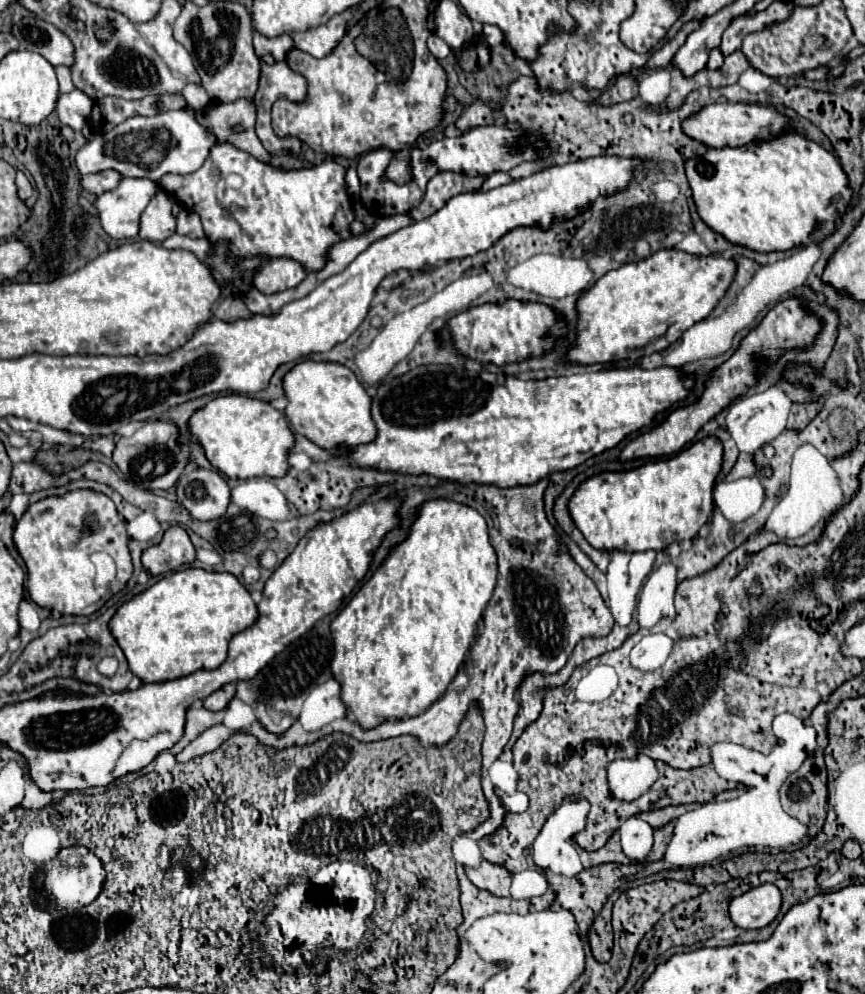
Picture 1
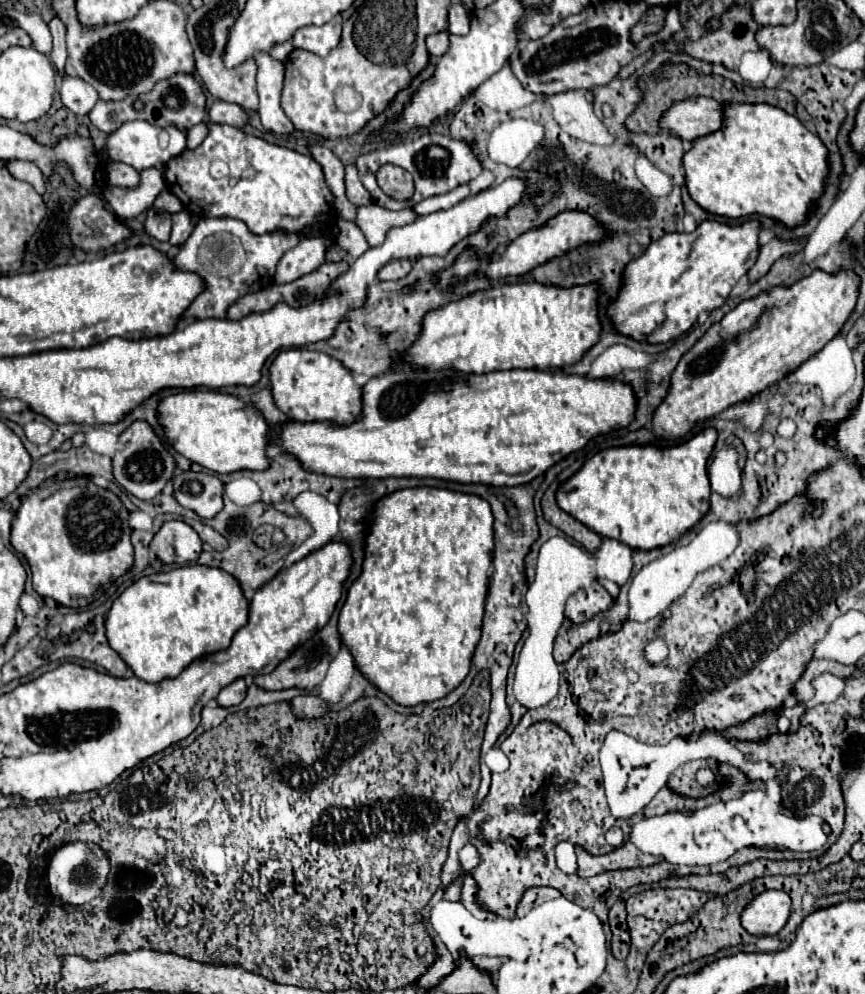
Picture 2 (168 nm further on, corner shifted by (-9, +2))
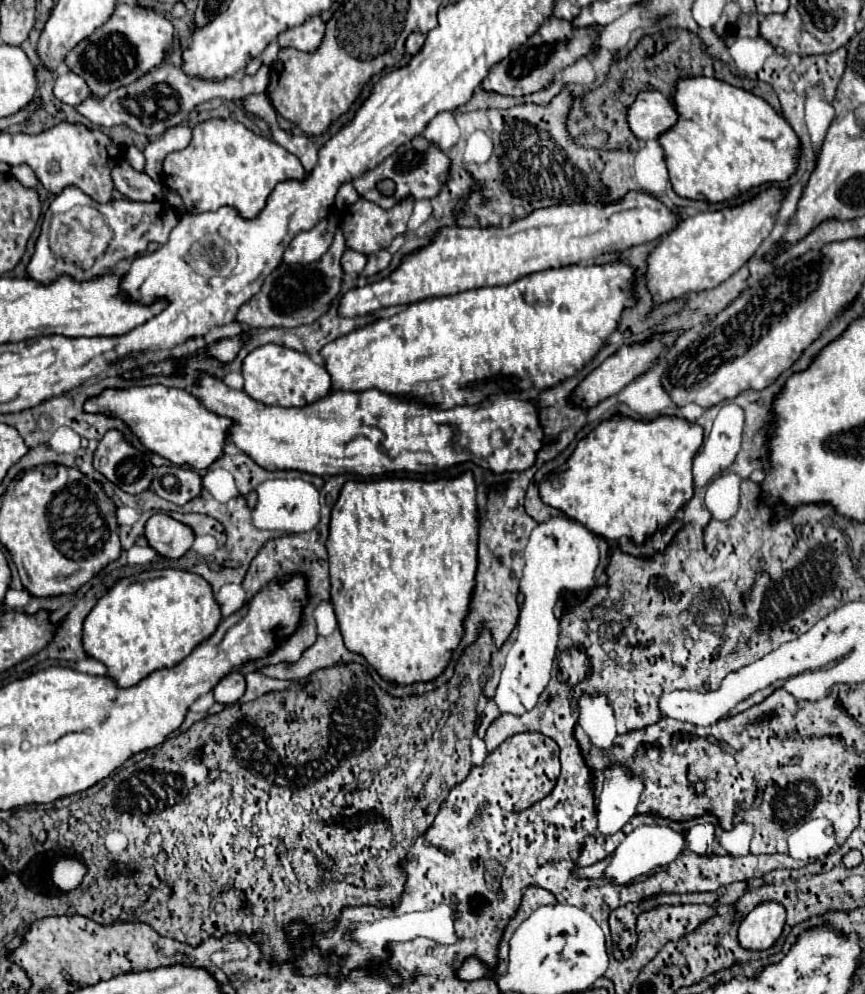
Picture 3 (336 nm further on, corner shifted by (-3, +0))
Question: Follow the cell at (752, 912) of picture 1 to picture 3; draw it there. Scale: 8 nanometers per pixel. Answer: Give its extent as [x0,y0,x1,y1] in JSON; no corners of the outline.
[739,902,785,950]

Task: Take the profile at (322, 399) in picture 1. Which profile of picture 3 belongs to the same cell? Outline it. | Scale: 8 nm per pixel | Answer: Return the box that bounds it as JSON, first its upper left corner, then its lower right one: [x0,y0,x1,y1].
[241,344,329,406]

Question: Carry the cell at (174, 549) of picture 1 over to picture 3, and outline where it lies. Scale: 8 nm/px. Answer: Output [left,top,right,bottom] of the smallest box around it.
[145,512,195,558]

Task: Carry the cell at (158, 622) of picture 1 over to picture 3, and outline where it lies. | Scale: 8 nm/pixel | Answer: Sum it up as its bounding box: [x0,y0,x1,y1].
[83,570,221,686]

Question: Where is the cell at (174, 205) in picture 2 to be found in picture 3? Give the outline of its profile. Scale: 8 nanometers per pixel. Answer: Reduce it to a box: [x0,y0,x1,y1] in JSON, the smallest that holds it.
[113,162,163,202]

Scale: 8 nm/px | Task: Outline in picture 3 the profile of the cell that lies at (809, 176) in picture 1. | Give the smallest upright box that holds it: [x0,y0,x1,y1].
[657,76,797,202]

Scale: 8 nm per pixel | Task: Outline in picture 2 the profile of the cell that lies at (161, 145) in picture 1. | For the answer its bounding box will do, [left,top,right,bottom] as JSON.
[103,120,187,170]

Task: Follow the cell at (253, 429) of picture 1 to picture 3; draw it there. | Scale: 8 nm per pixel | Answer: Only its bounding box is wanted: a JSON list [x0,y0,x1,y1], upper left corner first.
[83,386,231,470]

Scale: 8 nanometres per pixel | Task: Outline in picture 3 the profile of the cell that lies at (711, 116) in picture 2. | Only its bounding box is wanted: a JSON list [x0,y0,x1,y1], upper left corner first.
[627,90,677,140]

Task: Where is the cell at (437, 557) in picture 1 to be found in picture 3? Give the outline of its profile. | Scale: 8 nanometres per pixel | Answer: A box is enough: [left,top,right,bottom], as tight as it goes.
[329,472,477,684]

